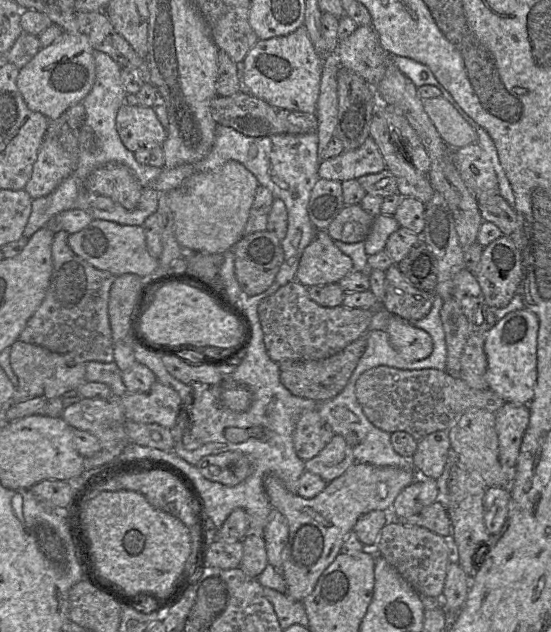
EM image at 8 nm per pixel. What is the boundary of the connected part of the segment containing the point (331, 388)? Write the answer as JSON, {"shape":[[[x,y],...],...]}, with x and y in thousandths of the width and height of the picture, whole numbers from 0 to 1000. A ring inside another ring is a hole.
{"shape":[[[666,527],[613,559],[579,570],[519,570],[506,574],[508,601],[535,627],[590,634],[612,627],[628,611],[666,546]]]}

